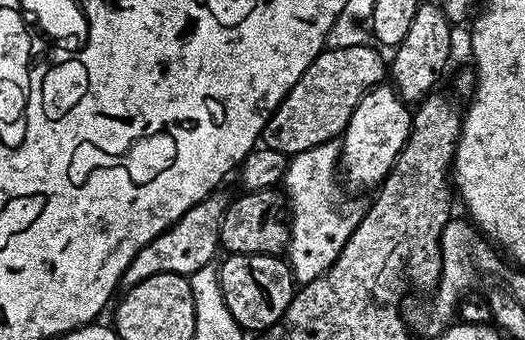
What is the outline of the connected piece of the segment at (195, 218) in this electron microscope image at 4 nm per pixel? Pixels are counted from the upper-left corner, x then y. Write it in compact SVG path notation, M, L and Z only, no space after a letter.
M221 191L200 201L191 211L184 213L171 228L159 234L154 241L147 243L131 259L131 263L125 268L121 277L121 285L125 289L135 287L143 279L151 279L151 275L160 273L184 273L192 275L199 273L203 266L214 260L213 256L219 253L221 243L221 220L225 214L225 208L229 205L230 198L224 197Z

